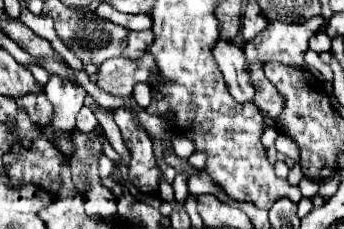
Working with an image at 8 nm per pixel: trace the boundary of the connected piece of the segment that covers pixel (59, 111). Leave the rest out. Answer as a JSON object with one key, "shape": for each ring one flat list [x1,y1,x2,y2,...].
{"shape":[[53,75,45,87,45,95,53,103,53,117,49,121,49,127,57,135,73,133,75,117,83,107,85,89,79,85,71,85,69,81,63,81]]}

